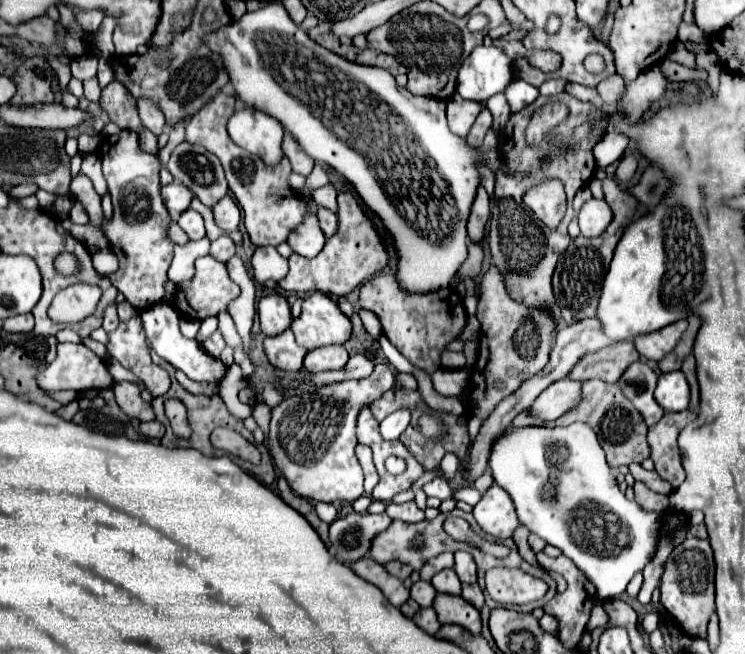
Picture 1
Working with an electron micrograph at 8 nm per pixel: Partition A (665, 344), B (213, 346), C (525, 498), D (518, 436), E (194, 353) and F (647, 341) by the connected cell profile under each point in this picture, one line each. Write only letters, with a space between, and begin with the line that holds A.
A F
B
C D
E

